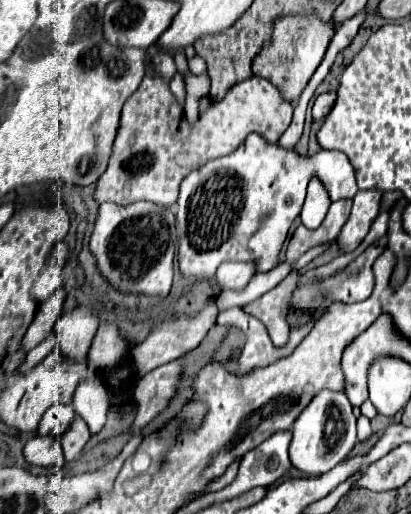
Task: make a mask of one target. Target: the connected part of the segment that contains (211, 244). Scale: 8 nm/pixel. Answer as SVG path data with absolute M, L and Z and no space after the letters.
M250 134L236 152L190 172L182 180L176 212L182 276L210 280L222 262L256 260L258 272L274 268L278 264L278 248L284 244L290 224L302 208L312 176L324 182L332 200L354 198L358 192L354 168L344 152L320 150L304 158L294 150L268 144L258 134Z

